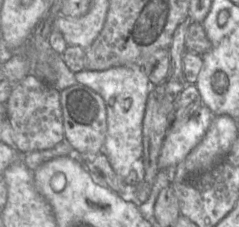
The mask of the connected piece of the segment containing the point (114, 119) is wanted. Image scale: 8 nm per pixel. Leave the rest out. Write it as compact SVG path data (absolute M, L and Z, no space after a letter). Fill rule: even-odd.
M119 66L103 71L83 69L75 73L77 83L83 84L98 93L106 104L107 134L103 153L113 170L121 177L135 170L139 182L143 181L143 119L151 83L141 66Z

